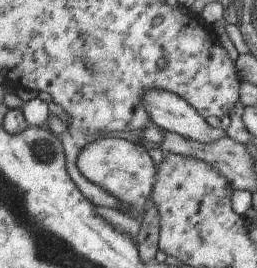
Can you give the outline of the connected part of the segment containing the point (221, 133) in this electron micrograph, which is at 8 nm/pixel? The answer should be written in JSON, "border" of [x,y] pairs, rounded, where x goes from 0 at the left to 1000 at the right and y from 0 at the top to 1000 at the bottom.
{"border":[[[584,328],[560,340],[549,388],[584,425],[591,459],[638,485],[704,496],[716,511],[774,526],[778,534],[840,534],[879,515],[879,485],[809,466],[798,437],[770,422],[732,377],[689,347],[615,328]]]}

